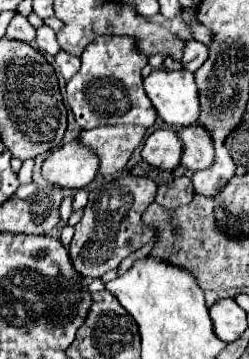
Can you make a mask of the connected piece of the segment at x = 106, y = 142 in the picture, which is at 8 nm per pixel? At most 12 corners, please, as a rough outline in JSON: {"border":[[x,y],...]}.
{"border":[[99,126],[79,142],[99,158],[99,174],[125,168],[145,126]]}

